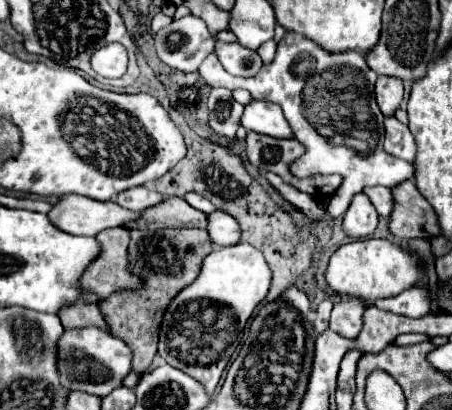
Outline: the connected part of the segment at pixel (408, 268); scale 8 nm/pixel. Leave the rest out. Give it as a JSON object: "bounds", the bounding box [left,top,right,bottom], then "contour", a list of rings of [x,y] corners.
{"bounds":[325,239,421,301],"contour":[[[365,239],[339,247],[325,269],[325,281],[331,291],[339,297],[355,297],[361,301],[377,301],[385,297],[393,297],[399,291],[415,285],[421,279],[421,267],[417,259],[403,247],[395,247],[385,239]]]}

